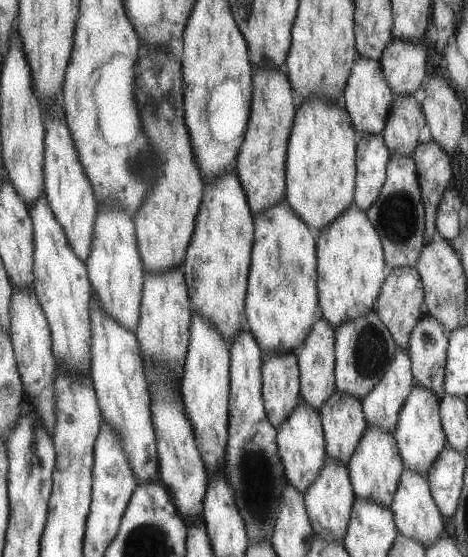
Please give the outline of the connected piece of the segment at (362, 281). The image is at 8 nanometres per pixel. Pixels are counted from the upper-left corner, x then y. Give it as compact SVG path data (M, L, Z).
M354 203L316 233L317 307L332 328L373 310L387 273L380 239Z

